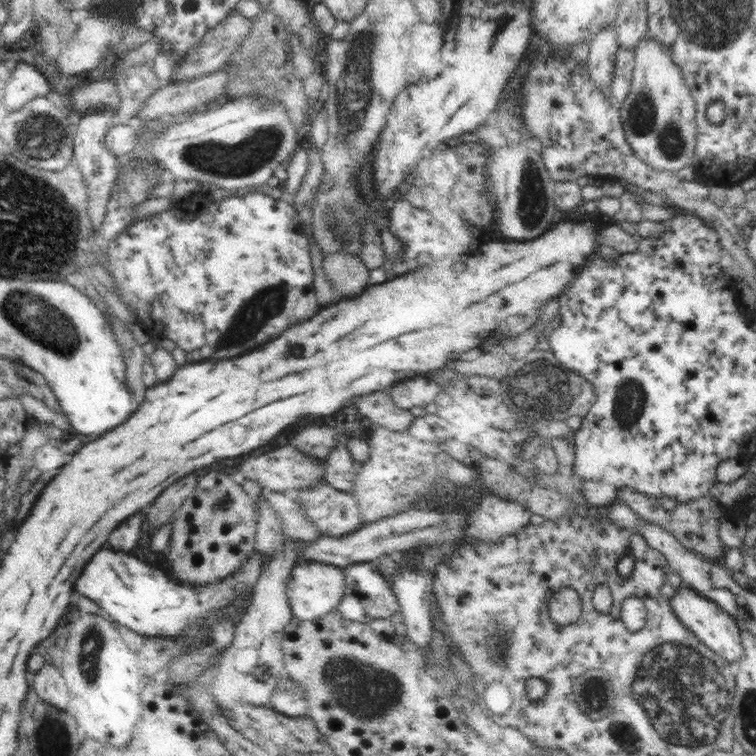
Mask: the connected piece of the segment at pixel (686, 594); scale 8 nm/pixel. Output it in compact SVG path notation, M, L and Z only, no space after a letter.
M675 580L670 586L669 596L670 606L680 622L685 624L708 648L718 653L722 660L728 660L734 664L744 656L739 635L740 625L718 603L699 594L688 584Z

